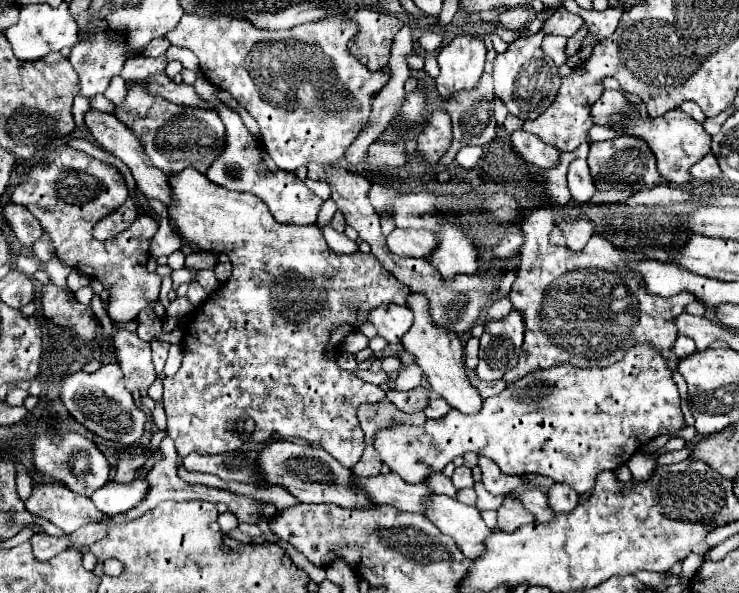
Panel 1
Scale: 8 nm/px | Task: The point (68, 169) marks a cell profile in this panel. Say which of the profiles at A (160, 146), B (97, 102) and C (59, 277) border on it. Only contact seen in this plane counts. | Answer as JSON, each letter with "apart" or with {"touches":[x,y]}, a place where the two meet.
{"A":"apart","B":"apart","C":{"touches":[62,262]}}

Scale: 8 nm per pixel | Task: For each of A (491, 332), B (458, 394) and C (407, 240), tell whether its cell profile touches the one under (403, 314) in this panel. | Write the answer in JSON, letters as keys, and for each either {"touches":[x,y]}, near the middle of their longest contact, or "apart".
{"A":"apart","B":{"touches":[411,324]},"C":"apart"}

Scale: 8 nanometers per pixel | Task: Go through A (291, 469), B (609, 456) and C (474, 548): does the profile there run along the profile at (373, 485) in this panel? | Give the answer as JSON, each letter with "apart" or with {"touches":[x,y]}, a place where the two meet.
{"A":{"touches":[362,490]},"B":{"touches":[404,479]},"C":{"touches":[422,501]}}

